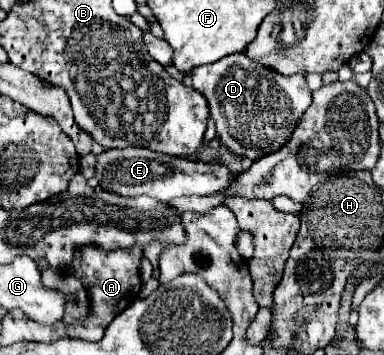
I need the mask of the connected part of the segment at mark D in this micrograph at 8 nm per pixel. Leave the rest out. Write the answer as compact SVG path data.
M236 52L232 56L220 58L218 62L198 66L192 70L192 86L200 90L210 106L210 118L214 120L218 128L220 142L228 146L234 154L246 156L250 160L258 160L270 152L276 152L280 146L284 146L290 138L290 134L296 128L296 122L300 120L302 112L310 106L312 102L312 92L306 86L306 80L302 74L294 76L282 76L254 60L250 60L244 52Z

